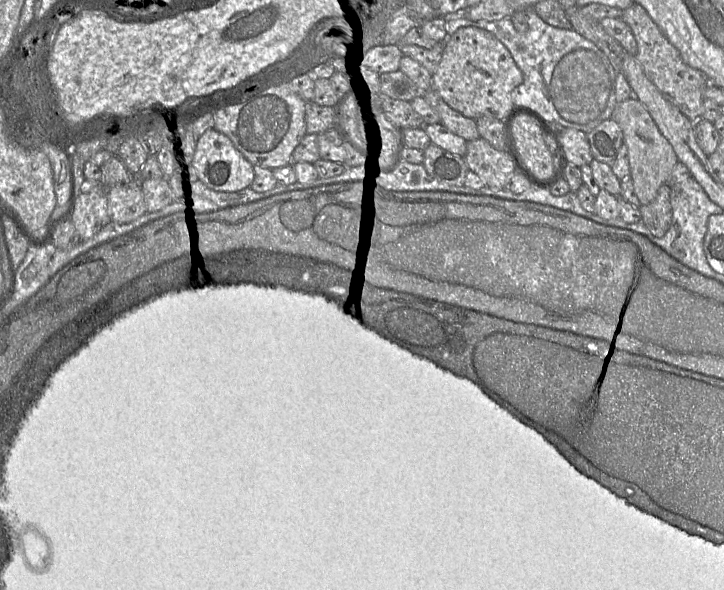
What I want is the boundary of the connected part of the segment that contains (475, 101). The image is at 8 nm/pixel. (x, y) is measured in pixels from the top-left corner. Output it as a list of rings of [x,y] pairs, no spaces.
[[[466,26],[457,29],[444,42],[444,51],[432,75],[432,88],[462,115],[477,120],[491,116],[502,120],[512,105],[512,92],[523,81],[523,73],[509,50],[485,29]]]

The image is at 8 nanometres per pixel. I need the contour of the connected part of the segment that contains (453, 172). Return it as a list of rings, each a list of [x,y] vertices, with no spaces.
[[[430,143],[423,153],[422,165],[429,175],[441,183],[465,185],[465,178],[470,169],[463,156],[453,154],[434,143]]]

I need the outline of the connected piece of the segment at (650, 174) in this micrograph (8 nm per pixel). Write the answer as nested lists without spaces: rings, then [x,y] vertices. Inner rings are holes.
[[[634,96],[616,104],[611,118],[617,122],[627,147],[630,178],[636,195],[636,203],[646,205],[654,200],[659,188],[668,182],[668,177],[678,162],[673,147],[661,134],[648,110]]]

